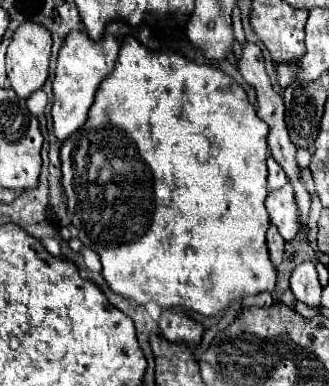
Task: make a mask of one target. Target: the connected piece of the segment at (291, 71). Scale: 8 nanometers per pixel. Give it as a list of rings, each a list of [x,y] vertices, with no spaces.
[[[279,64],[276,67],[278,83],[282,90],[292,85],[298,74],[298,67],[294,64]]]

